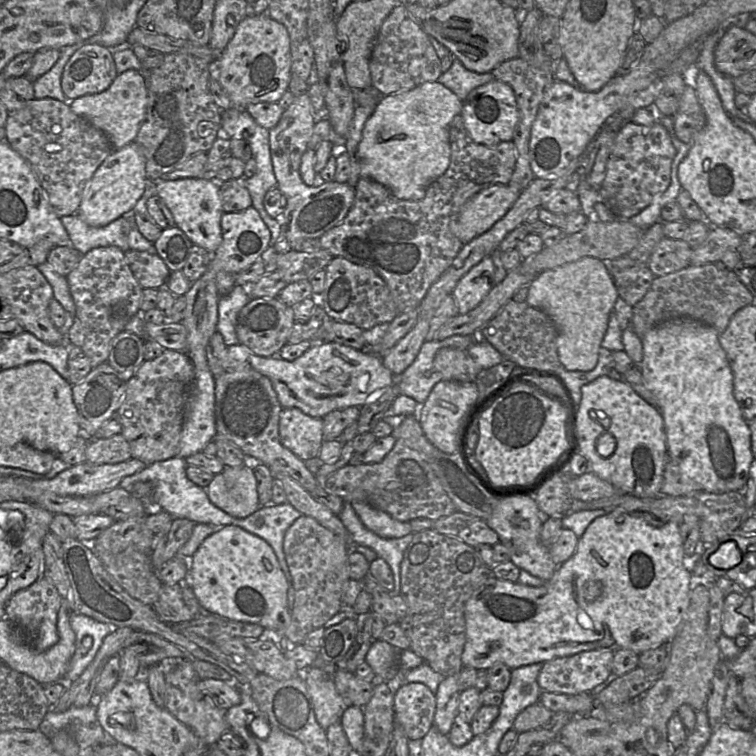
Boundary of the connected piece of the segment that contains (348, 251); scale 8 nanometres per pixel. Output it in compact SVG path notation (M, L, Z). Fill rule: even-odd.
M460 114L450 123L449 139L451 149L449 167L428 186L423 199L417 201L398 199L382 184L361 177L355 187L353 205L344 220L318 238L321 247L333 257L343 257L376 272L387 284L398 314L418 308L429 287L445 272L462 249L464 244L451 232L450 224L466 202L483 189L499 184L508 185L515 169L517 159L514 142L506 141L492 147L474 142Z

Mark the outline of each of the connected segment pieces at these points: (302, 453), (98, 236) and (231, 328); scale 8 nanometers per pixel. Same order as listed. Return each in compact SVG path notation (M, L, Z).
M296 407L283 408L279 418L279 439L281 444L299 459L306 461L318 456L323 439L323 420L313 418Z
M132 209L103 227L89 226L78 214L62 216L60 220L74 248L83 255L93 248L106 246L116 246L123 252L129 250L127 233L130 231L133 216Z
M235 285L218 300L217 331L222 335L227 347L239 344L236 334L236 320L241 309L251 300L249 287Z

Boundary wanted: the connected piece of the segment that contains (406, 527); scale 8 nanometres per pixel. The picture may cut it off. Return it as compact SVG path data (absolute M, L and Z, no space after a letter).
M354 501L351 506L363 525L382 538L401 538L413 533L409 522L398 521L365 502Z

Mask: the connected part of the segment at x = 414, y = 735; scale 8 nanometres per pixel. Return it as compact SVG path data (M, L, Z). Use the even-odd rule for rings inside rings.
M422 683L402 684L394 692L394 726L400 725L406 737L418 743L434 725L436 697Z

